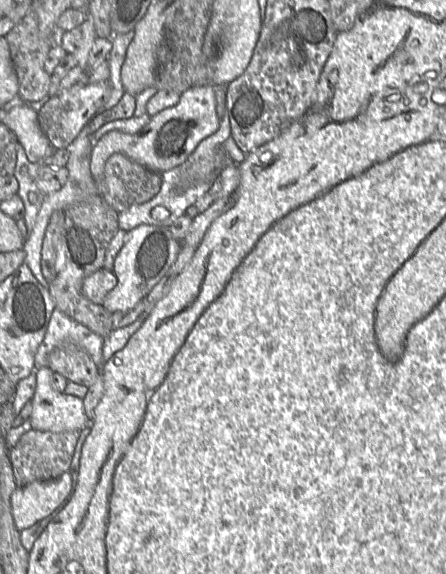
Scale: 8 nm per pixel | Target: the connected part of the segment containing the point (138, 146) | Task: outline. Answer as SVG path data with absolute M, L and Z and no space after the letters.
M214 85L193 86L181 94L180 100L175 106L166 108L151 116L148 124L139 132L135 134L128 134L119 130L107 132L94 143L92 148L90 170L94 181L97 183L98 180L101 180L105 163L114 153L124 154L147 169L158 173L163 173L181 165L203 139L216 132L219 128L220 118L217 114L216 104Z

